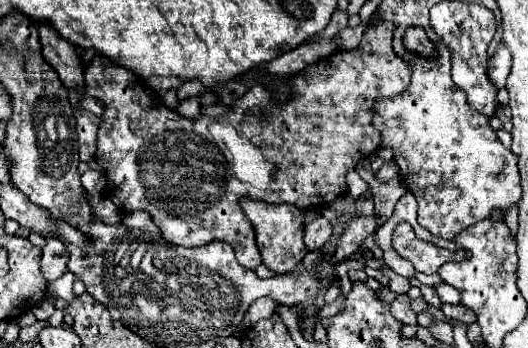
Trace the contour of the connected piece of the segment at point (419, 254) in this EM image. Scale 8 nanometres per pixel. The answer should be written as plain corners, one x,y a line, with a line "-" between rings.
405,221
397,223
397,227
395,227
393,249
401,257
409,259
417,272
427,275
437,273
437,269
443,263
463,261
463,257
465,257
463,249
459,249
459,251
447,251
447,249
441,249
441,247
437,247
433,243
417,239
413,227
409,223
405,223

